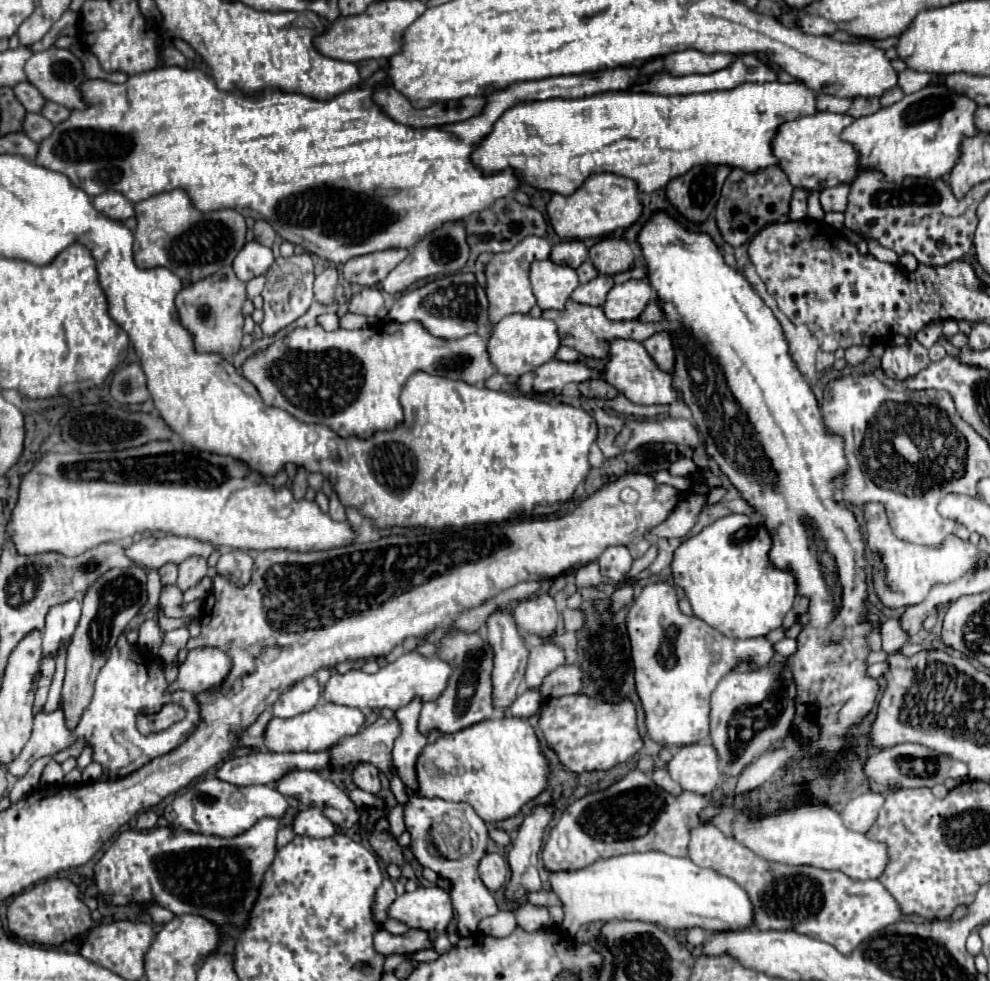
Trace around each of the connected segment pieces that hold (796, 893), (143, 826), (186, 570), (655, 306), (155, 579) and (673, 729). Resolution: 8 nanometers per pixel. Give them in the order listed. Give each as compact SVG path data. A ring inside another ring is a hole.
M714 824L690 830L688 858L724 874L748 890L756 906L756 920L764 930L794 930L800 934L818 932L818 940L844 948L850 954L866 936L904 920L894 896L880 880L852 880L838 870L814 866L788 866L760 858L734 838L726 838Z
M152 810L142 812L138 816L138 830L152 830L156 826L156 822L158 822L158 816Z
M188 558L178 566L178 582L176 586L186 592L188 588L196 586L206 576L206 560L204 558Z
M652 300L652 302L648 302L646 304L646 308L642 310L642 314L638 316L640 318L640 322L660 322L662 318L664 318L664 314L660 314L660 304L656 302L656 300Z
M150 570L148 572L148 600L144 602L144 606L140 608L138 614L148 614L150 610L154 610L158 606L158 596L160 596L160 590L162 590L162 584L160 584L160 576L156 570Z
M668 584L642 588L628 612L628 636L636 668L636 690L646 714L646 734L666 748L704 742L708 738L708 700L716 684L742 662L764 668L774 656L772 642L766 638L726 638L704 620L682 614L676 588ZM662 640L664 662L660 660Z

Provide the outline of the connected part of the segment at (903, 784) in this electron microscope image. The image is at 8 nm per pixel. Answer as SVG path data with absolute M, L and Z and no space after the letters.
M898 744L886 750L872 752L866 760L864 772L870 776L870 780L890 788L932 788L936 784L942 784L946 778L966 776L968 768L964 766L964 762L958 762L948 754L940 754L922 744Z

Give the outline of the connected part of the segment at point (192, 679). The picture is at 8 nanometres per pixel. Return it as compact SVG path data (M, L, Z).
M208 646L194 648L180 664L178 678L168 686L168 690L188 690L190 694L204 692L218 686L228 676L228 666L228 656L222 650Z

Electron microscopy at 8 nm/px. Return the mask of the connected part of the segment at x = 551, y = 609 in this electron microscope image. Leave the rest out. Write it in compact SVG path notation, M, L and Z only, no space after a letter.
M540 594L520 602L514 608L516 626L526 630L528 634L536 634L544 640L552 638L558 624L558 610L554 598L548 594Z

